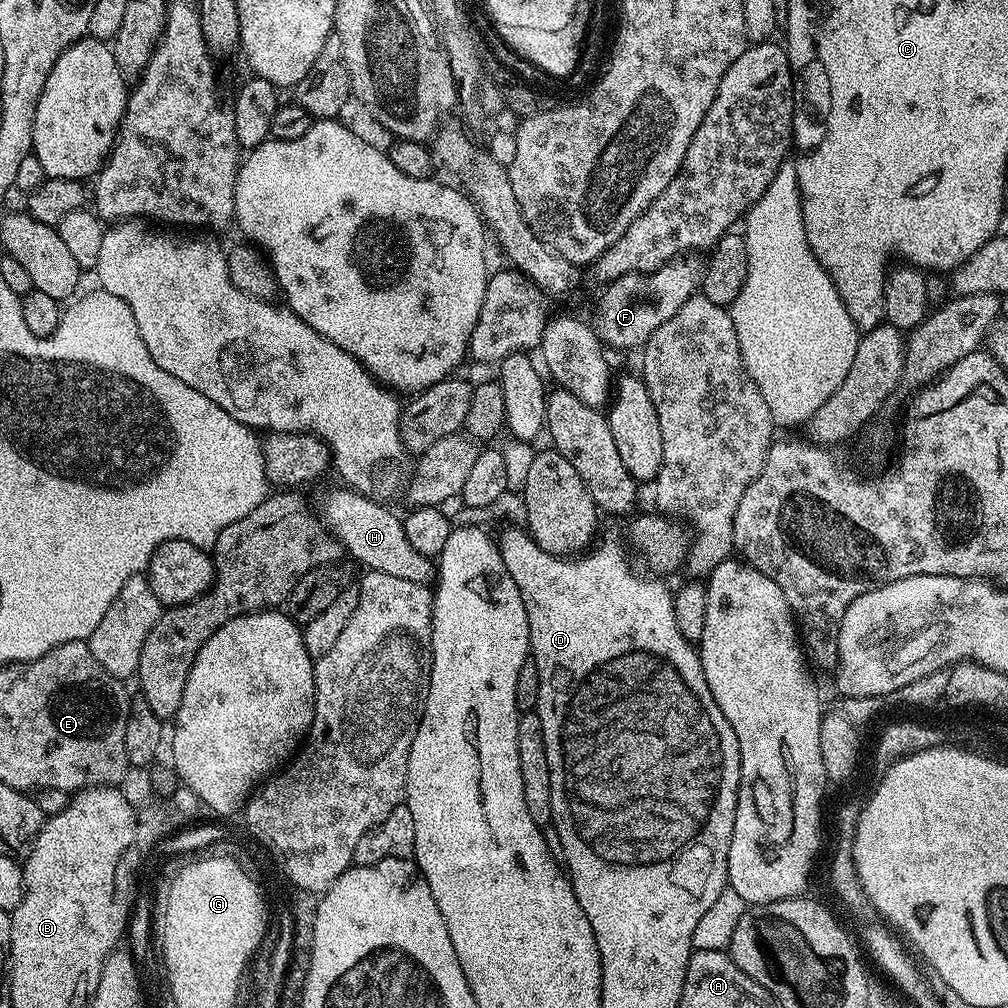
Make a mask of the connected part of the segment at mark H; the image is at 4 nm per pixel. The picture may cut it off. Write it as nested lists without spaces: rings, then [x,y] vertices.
[[[347,486],[332,488],[320,500],[318,515],[324,522],[324,527],[344,548],[345,553],[357,565],[365,564],[365,569],[382,574],[390,574],[394,578],[406,578],[406,582],[418,582],[428,586],[438,575],[437,565],[433,557],[418,554],[410,542],[406,542],[406,530],[403,519],[391,512],[384,502],[371,500],[361,492],[354,492]]]

